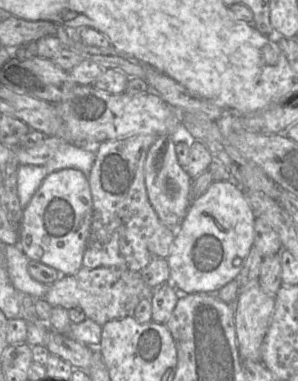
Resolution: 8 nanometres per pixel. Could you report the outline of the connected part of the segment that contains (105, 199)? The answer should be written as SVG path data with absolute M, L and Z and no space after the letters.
M135 135L126 139L117 139L113 141L105 141L96 146L96 159L92 165L89 175L89 185L92 196L93 215L90 233L87 241L87 247L83 255L82 266L87 269L96 269L99 267L115 267L119 269L127 269L134 272L140 272L143 268L149 265L156 259L167 259L170 254L171 247L175 239L175 231L163 225L153 209L147 195L145 178L144 178L144 163L151 145L156 141L158 136L154 135Z

